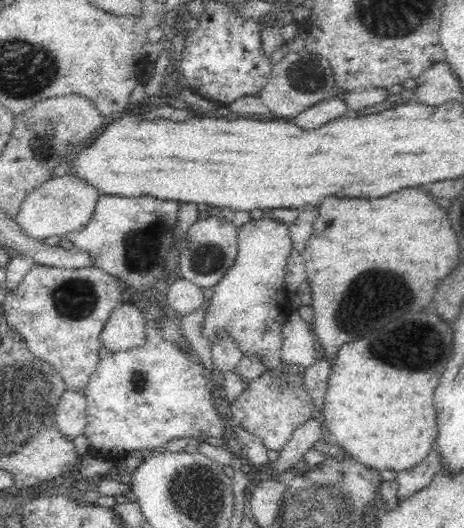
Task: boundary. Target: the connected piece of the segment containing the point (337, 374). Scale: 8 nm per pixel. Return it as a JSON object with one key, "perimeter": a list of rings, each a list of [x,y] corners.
{"perimeter":[[[361,339],[343,344],[328,374],[327,390],[323,401],[323,427],[327,427],[335,443],[341,446],[361,465],[400,472],[418,466],[434,449],[435,406],[433,397],[440,377],[435,373],[411,373],[409,369],[397,369],[381,363],[369,351],[369,345]]]}

